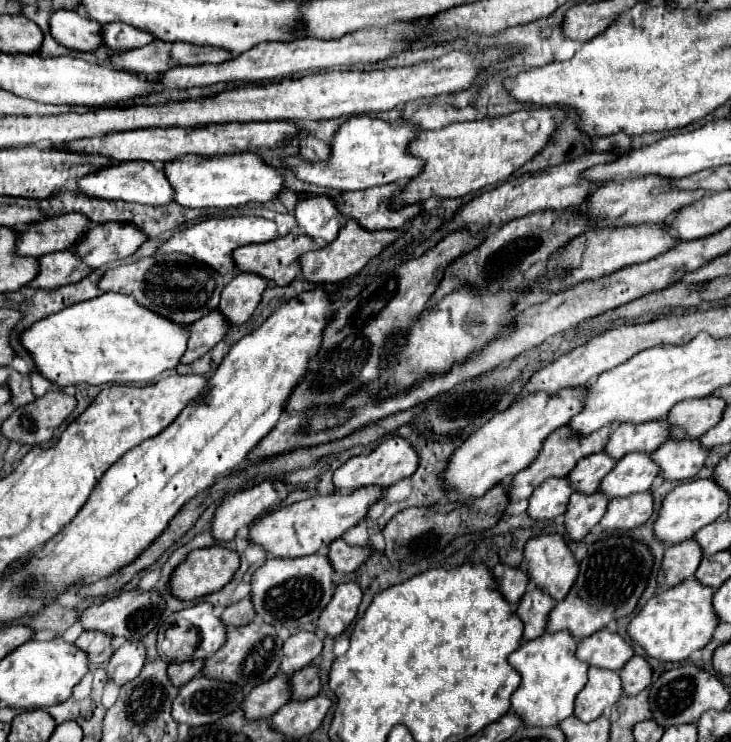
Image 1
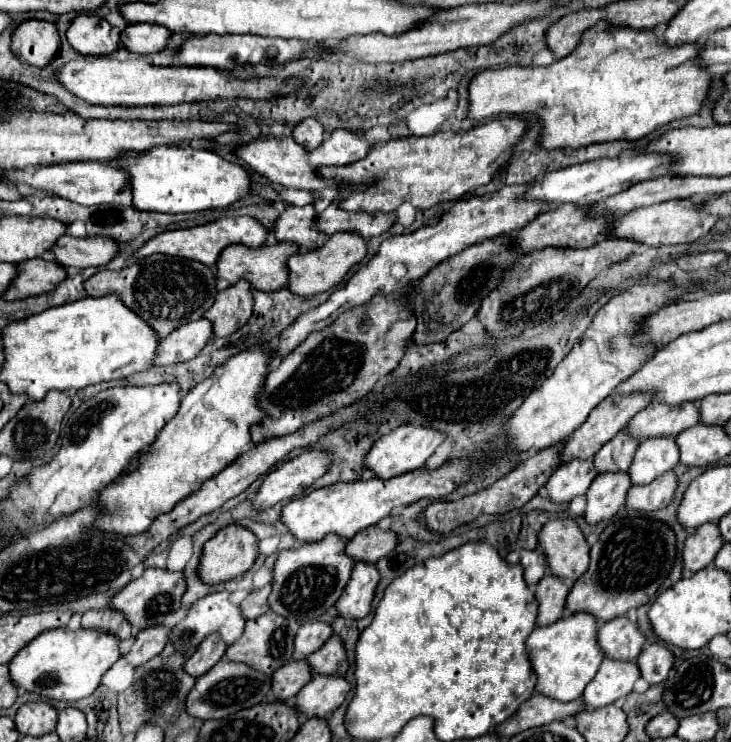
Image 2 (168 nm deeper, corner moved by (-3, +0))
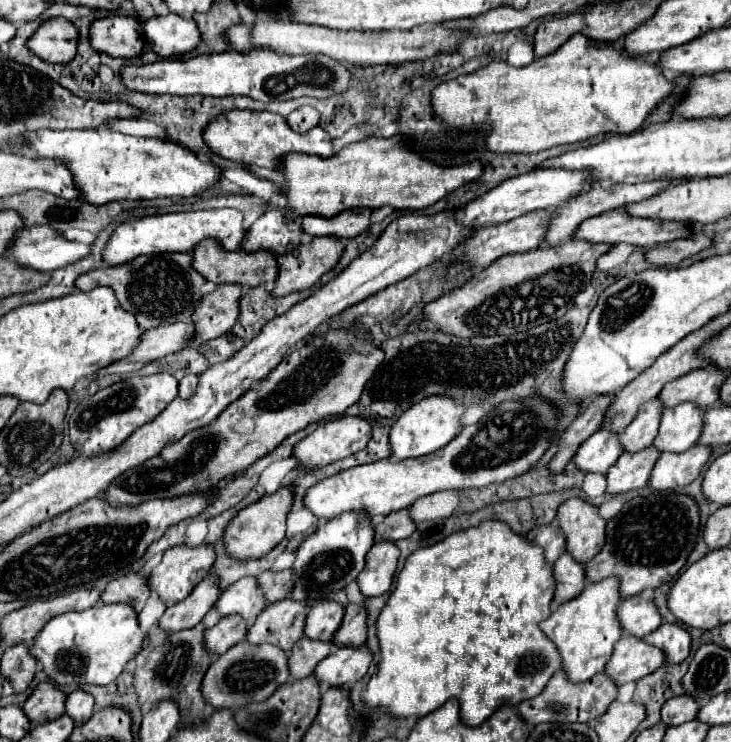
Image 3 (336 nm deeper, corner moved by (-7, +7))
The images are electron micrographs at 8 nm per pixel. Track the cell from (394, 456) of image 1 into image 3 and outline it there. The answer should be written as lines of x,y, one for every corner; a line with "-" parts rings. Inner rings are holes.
426,398
424,402
418,402
410,410
406,410
390,430
392,456
398,460
408,460
408,458
426,456
426,454
436,452
438,448
446,446
460,432
458,420
464,410
466,410
466,406
452,402
452,398

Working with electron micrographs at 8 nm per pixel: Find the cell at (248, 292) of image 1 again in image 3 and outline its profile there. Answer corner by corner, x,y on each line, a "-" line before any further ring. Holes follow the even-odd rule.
224,284
200,300
196,314
192,316
192,322
196,324
196,344
218,338
236,324
236,318
240,316
240,296
242,286

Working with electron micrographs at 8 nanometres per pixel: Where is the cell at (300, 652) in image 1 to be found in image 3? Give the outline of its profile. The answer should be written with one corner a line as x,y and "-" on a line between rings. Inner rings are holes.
318,602
316,606
310,608
306,616
306,626
304,626
304,636
310,640
322,640
328,642
334,632
338,630
340,622
344,616
344,606
338,602

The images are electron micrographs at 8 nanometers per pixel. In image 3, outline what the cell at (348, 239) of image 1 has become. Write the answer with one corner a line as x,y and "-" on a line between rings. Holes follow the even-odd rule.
336,236
312,238
296,250
278,256
280,274
272,294
292,294
312,288
326,272
334,270
344,252
344,244

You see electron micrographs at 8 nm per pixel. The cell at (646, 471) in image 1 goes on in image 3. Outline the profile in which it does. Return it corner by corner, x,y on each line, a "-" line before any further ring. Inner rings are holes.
684,402
670,410
664,410
658,436
652,446
658,452
680,454
696,444
702,432
702,412
698,406

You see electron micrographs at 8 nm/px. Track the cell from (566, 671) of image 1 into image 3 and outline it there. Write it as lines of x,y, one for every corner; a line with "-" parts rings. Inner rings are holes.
606,578
588,584
578,598
558,606
550,618
546,618
540,628
556,644
562,656
562,672
570,682
588,682
596,672
602,672
608,658
612,656
614,644
620,640
622,630
616,622
616,608
620,602
618,578

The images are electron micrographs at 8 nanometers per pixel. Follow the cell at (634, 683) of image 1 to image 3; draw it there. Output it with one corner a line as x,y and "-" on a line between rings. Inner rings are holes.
662,624
658,630
648,634
644,642
664,652
664,662
680,664
690,654
690,634
678,624

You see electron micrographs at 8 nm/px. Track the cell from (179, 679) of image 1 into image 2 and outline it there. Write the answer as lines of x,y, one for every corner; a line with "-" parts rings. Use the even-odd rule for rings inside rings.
212,633
188,657
188,661
184,663
184,669
186,669
186,673
190,673
194,677
200,677
208,669
212,669
224,657
224,653
226,653
224,641
220,641
218,633

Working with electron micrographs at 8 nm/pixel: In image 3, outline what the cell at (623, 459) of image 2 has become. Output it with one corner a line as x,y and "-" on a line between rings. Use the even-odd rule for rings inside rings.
656,398
642,404
638,408
638,414
634,416
634,420
620,434
620,444
622,444
624,452
636,452
636,450
648,448
652,444
652,438
656,438
656,434
658,434
660,416
662,416
662,410
660,410
660,402

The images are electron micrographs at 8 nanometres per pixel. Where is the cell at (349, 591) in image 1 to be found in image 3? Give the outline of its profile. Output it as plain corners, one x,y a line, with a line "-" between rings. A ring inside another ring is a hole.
376,542
366,554
366,566
356,582
364,598
382,596
390,590
398,564
398,548
390,542

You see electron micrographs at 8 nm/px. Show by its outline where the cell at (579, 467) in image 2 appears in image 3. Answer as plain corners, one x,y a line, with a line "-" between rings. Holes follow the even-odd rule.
598,430
594,432
574,454
572,458
572,468
588,474
606,474
608,468
618,460
622,454
622,446
618,442
618,436
608,432
608,430

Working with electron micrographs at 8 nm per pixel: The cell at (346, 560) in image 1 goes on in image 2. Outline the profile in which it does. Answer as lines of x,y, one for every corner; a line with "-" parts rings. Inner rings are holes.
368,527
360,533
356,533
348,545
346,553
354,561
366,561
376,563
378,559
386,557
398,543
398,535
392,529
380,529
380,527

